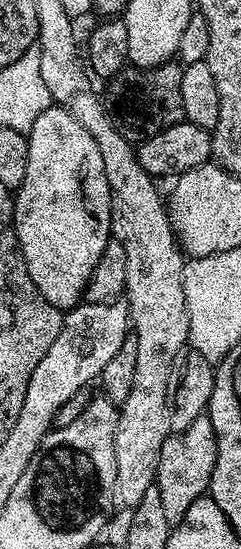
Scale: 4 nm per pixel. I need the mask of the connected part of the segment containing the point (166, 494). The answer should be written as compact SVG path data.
M208 417L194 420L194 424L190 424L190 428L181 434L169 433L168 439L162 444L155 484L162 496L162 509L169 527L180 523L196 498L205 497L209 493L215 463L216 437Z

